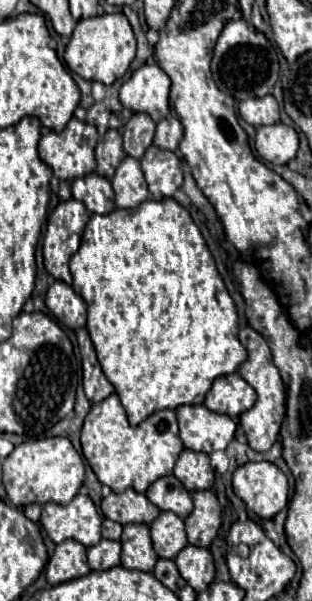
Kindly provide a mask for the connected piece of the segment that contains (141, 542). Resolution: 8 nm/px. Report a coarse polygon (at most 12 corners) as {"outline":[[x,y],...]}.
{"outline":[[125,525],[121,565],[153,571],[157,553],[149,525]]}

